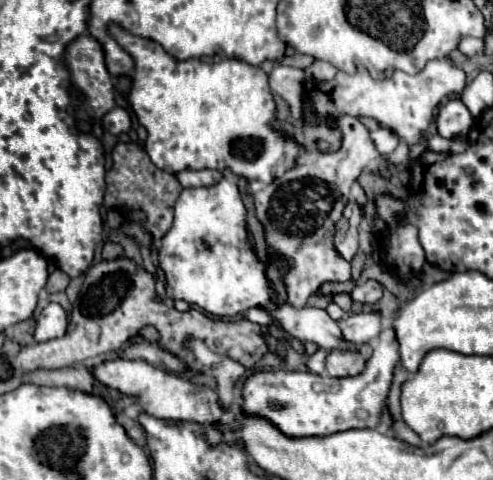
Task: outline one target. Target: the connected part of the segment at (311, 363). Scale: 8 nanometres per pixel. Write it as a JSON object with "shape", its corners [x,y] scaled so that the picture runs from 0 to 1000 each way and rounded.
{"shape":[[[645,729],[641,738],[633,738],[629,742],[629,750],[625,750],[625,771],[629,775],[637,775],[637,779],[657,779],[661,775],[661,767],[657,767],[657,746],[661,746],[661,729]]]}

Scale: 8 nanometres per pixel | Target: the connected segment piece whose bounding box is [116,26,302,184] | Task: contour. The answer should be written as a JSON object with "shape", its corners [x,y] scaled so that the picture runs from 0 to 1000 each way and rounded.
{"shape":[[[235,54],[235,88],[276,125],[276,163],[264,192],[264,217],[280,254],[300,271],[296,317],[304,333],[337,358],[369,354],[467,354],[475,367],[499,375],[531,375],[548,383],[556,371],[592,354],[609,329],[609,300],[580,275],[556,271],[560,208],[544,179],[544,158],[527,138],[507,138],[487,125],[450,125],[422,133],[410,125],[357,125],[316,88],[280,79],[260,63]]]}

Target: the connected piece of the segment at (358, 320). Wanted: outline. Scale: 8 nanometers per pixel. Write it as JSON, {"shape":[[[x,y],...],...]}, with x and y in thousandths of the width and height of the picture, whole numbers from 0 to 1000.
{"shape":[[[730,650],[710,654],[690,667],[690,683],[702,708],[718,717],[738,717],[767,704],[775,688],[775,654],[771,650]]]}

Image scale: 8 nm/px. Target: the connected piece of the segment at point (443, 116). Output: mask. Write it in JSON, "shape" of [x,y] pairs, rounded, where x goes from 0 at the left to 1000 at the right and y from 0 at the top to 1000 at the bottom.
{"shape":[[[921,204],[909,208],[888,238],[884,263],[888,263],[888,279],[901,288],[921,288],[921,283],[941,283],[953,275],[953,267],[961,263],[961,242],[953,238],[953,229],[937,217],[937,208]]]}

